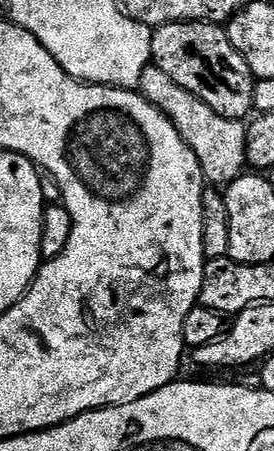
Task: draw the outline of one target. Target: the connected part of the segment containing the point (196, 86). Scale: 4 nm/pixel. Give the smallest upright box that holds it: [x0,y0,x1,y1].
[152,22,257,120]

